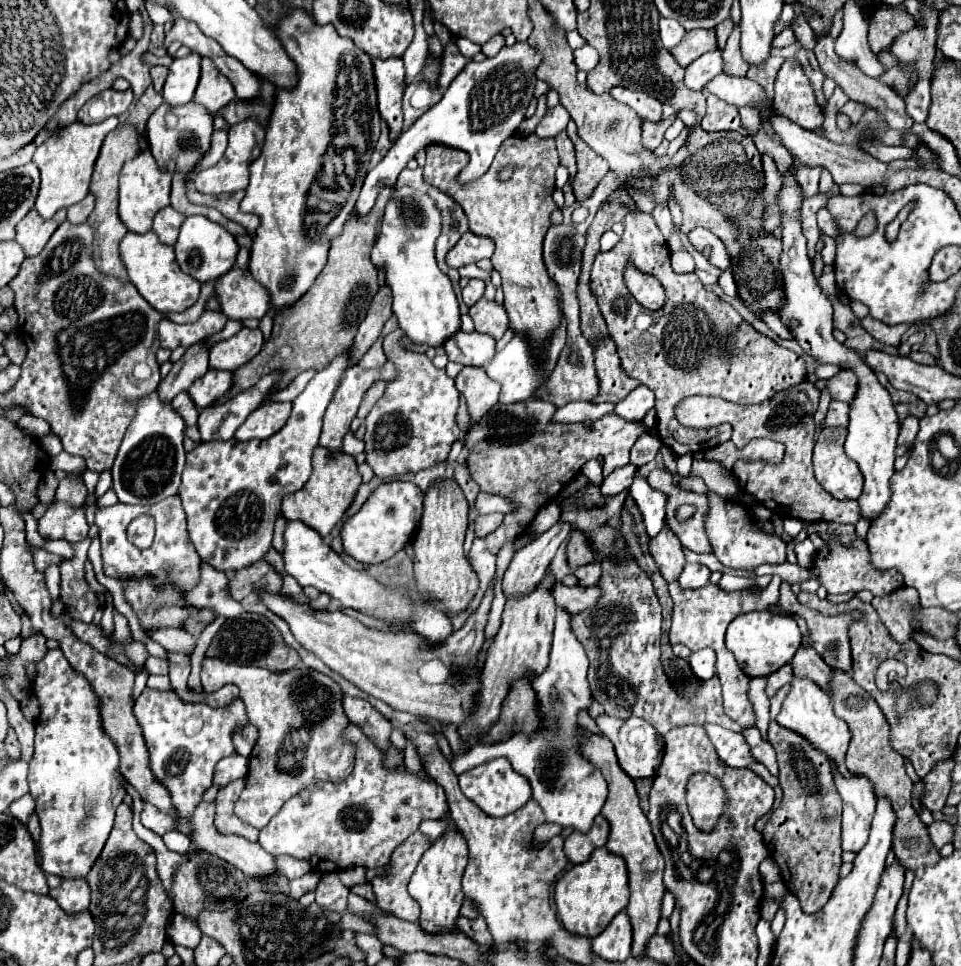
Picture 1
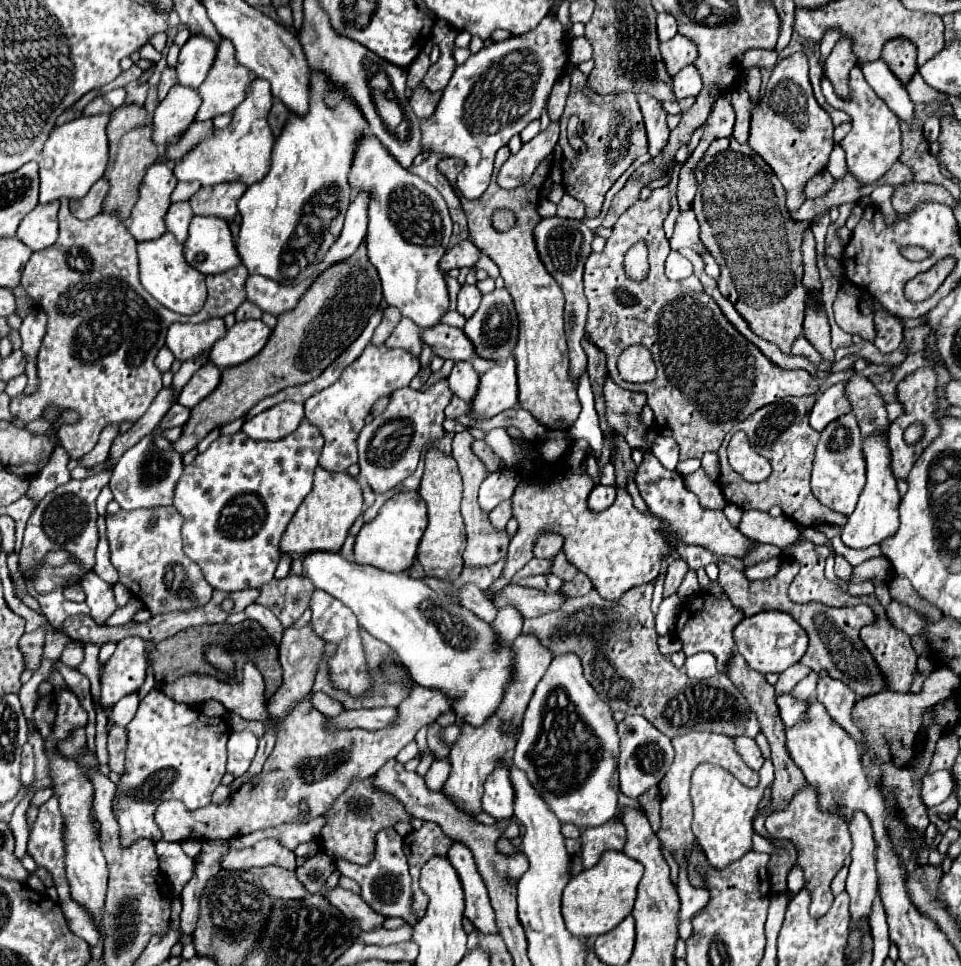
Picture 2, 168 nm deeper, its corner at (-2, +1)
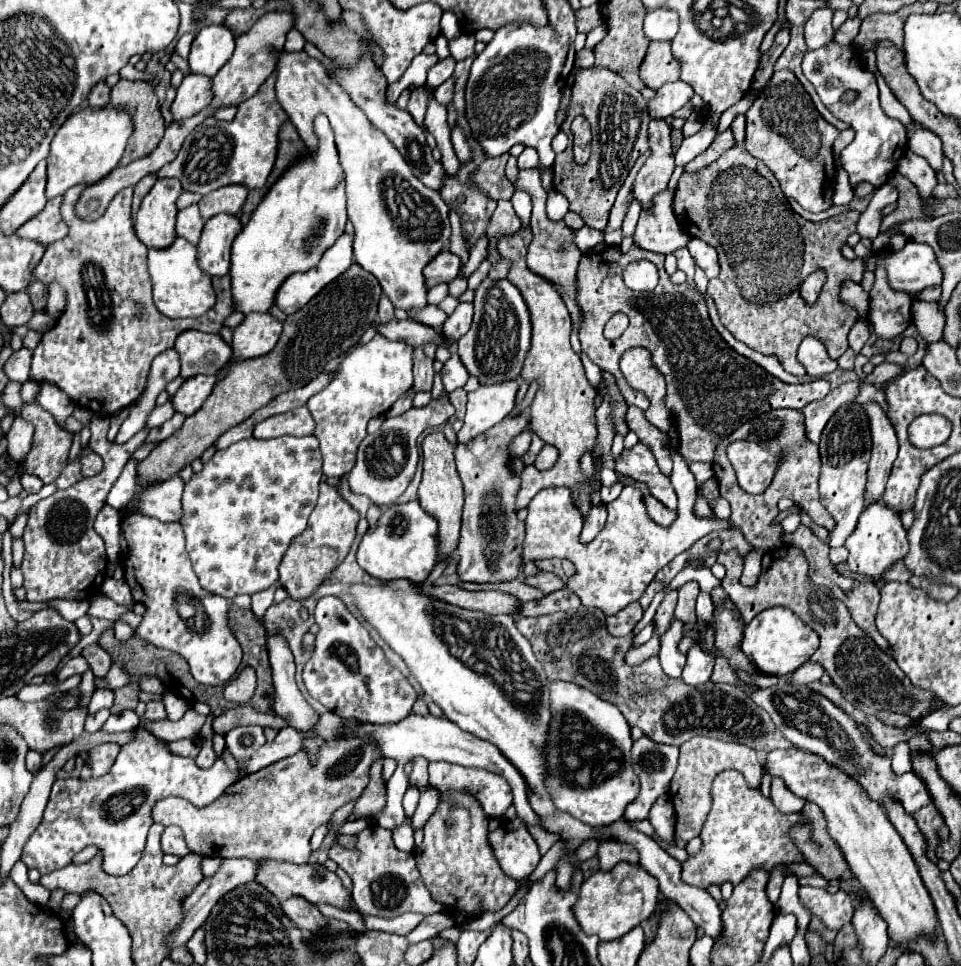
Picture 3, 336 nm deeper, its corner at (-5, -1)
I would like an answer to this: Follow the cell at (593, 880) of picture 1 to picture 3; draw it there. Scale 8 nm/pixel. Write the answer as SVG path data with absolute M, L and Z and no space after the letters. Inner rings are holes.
M620 863L612 871L596 871L582 883L578 901L574 903L574 917L586 935L598 935L600 941L612 941L646 921L658 903L658 895L658 881L642 865Z

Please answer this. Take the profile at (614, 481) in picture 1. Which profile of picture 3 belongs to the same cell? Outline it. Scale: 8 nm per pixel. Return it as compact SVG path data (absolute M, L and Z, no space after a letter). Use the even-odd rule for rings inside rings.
M606 503L594 505L594 507L588 511L586 519L584 519L584 529L582 529L582 537L580 537L580 539L582 539L584 543L592 541L592 539L600 533L600 529L604 527L604 523L606 523Z

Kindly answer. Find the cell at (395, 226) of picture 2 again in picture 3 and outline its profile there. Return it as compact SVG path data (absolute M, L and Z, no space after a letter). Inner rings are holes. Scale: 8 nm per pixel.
M280 51L276 61L276 99L288 113L308 149L316 149L314 117L324 113L336 135L340 163L346 175L348 217L354 225L354 259L382 285L396 309L418 313L428 307L424 267L450 239L448 205L438 191L428 189L406 165L396 147L372 127L342 87L328 77L324 65L306 51Z

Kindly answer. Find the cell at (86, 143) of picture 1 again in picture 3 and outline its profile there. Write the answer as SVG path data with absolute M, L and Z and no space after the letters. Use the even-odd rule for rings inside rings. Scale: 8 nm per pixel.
M86 107L62 125L52 139L52 149L46 159L48 163L48 183L46 183L46 197L54 199L64 195L70 187L80 183L96 183L104 175L108 175L120 161L126 141L132 133L132 121L126 111L118 111L116 107L92 109Z

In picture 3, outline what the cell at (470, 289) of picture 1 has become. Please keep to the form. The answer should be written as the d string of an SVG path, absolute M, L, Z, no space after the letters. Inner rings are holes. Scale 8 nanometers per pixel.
M460 303L456 307L456 311L448 317L448 321L444 323L442 327L442 333L450 339L450 341L458 341L468 329L470 329L470 323L472 323L472 303Z

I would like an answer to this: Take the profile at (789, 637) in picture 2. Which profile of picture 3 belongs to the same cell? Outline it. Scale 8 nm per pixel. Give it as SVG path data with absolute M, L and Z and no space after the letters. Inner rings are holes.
M772 607L762 613L758 613L750 623L744 627L744 639L742 639L742 651L752 661L752 665L766 675L788 675L796 671L800 665L804 665L814 651L818 649L818 637L816 631L810 629L800 617L796 617L790 609L784 607Z

